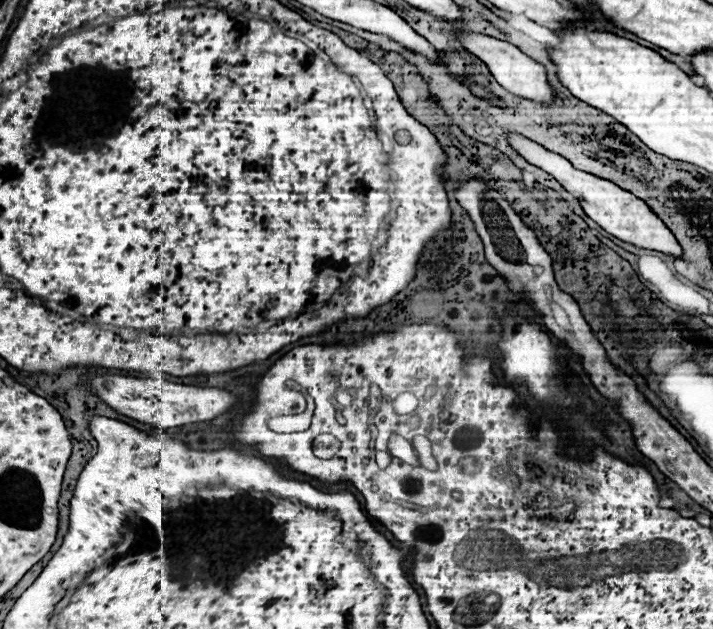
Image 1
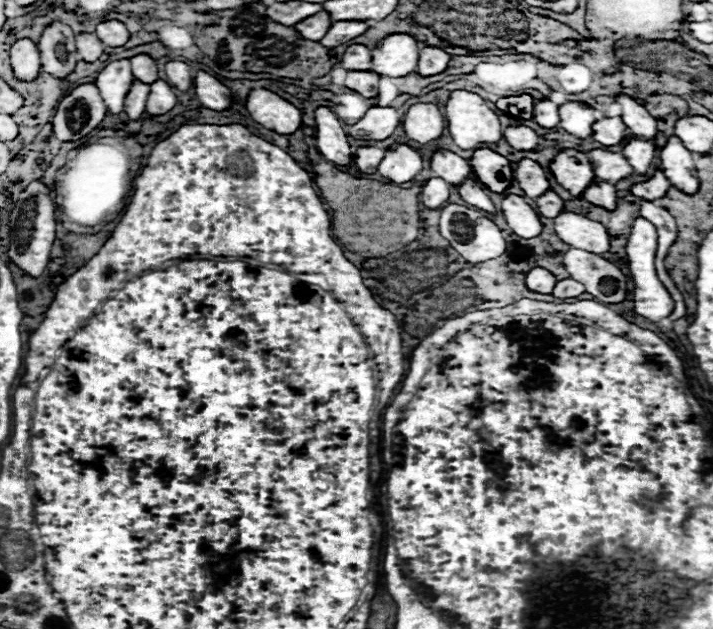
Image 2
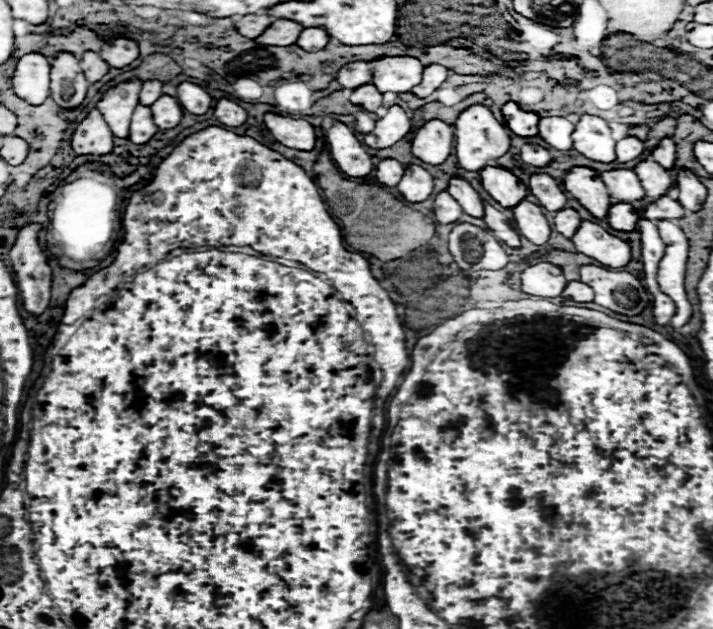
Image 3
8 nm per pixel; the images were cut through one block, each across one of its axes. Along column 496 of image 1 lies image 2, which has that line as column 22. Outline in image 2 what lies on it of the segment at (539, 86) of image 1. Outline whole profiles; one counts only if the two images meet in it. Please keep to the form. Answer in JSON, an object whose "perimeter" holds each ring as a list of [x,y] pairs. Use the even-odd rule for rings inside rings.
{"perimeter":[[[24,38],[12,44],[10,48],[10,66],[14,70],[14,76],[22,82],[30,82],[36,80],[38,72],[40,72],[40,50],[38,46]]]}

